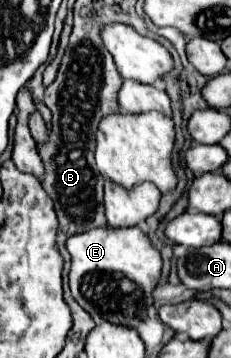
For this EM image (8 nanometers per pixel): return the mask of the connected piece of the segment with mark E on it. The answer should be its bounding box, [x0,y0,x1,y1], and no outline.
[67,228,163,328]

